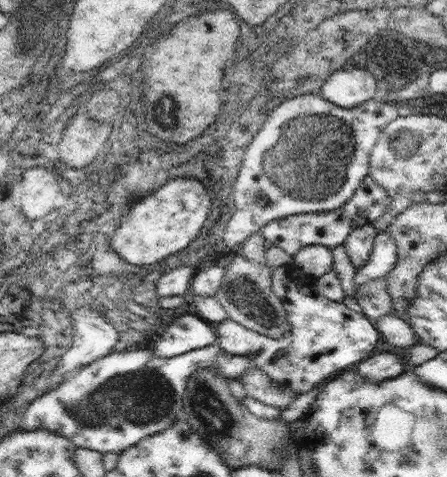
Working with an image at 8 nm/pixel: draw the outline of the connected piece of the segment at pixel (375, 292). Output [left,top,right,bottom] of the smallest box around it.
[356,278,393,325]

